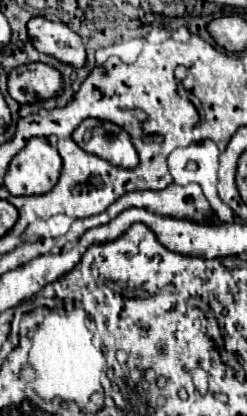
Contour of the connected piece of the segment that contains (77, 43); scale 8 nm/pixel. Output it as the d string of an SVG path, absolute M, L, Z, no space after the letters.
M32 18L28 22L28 36L38 52L50 54L74 68L82 68L86 64L86 48L82 38L62 22Z

